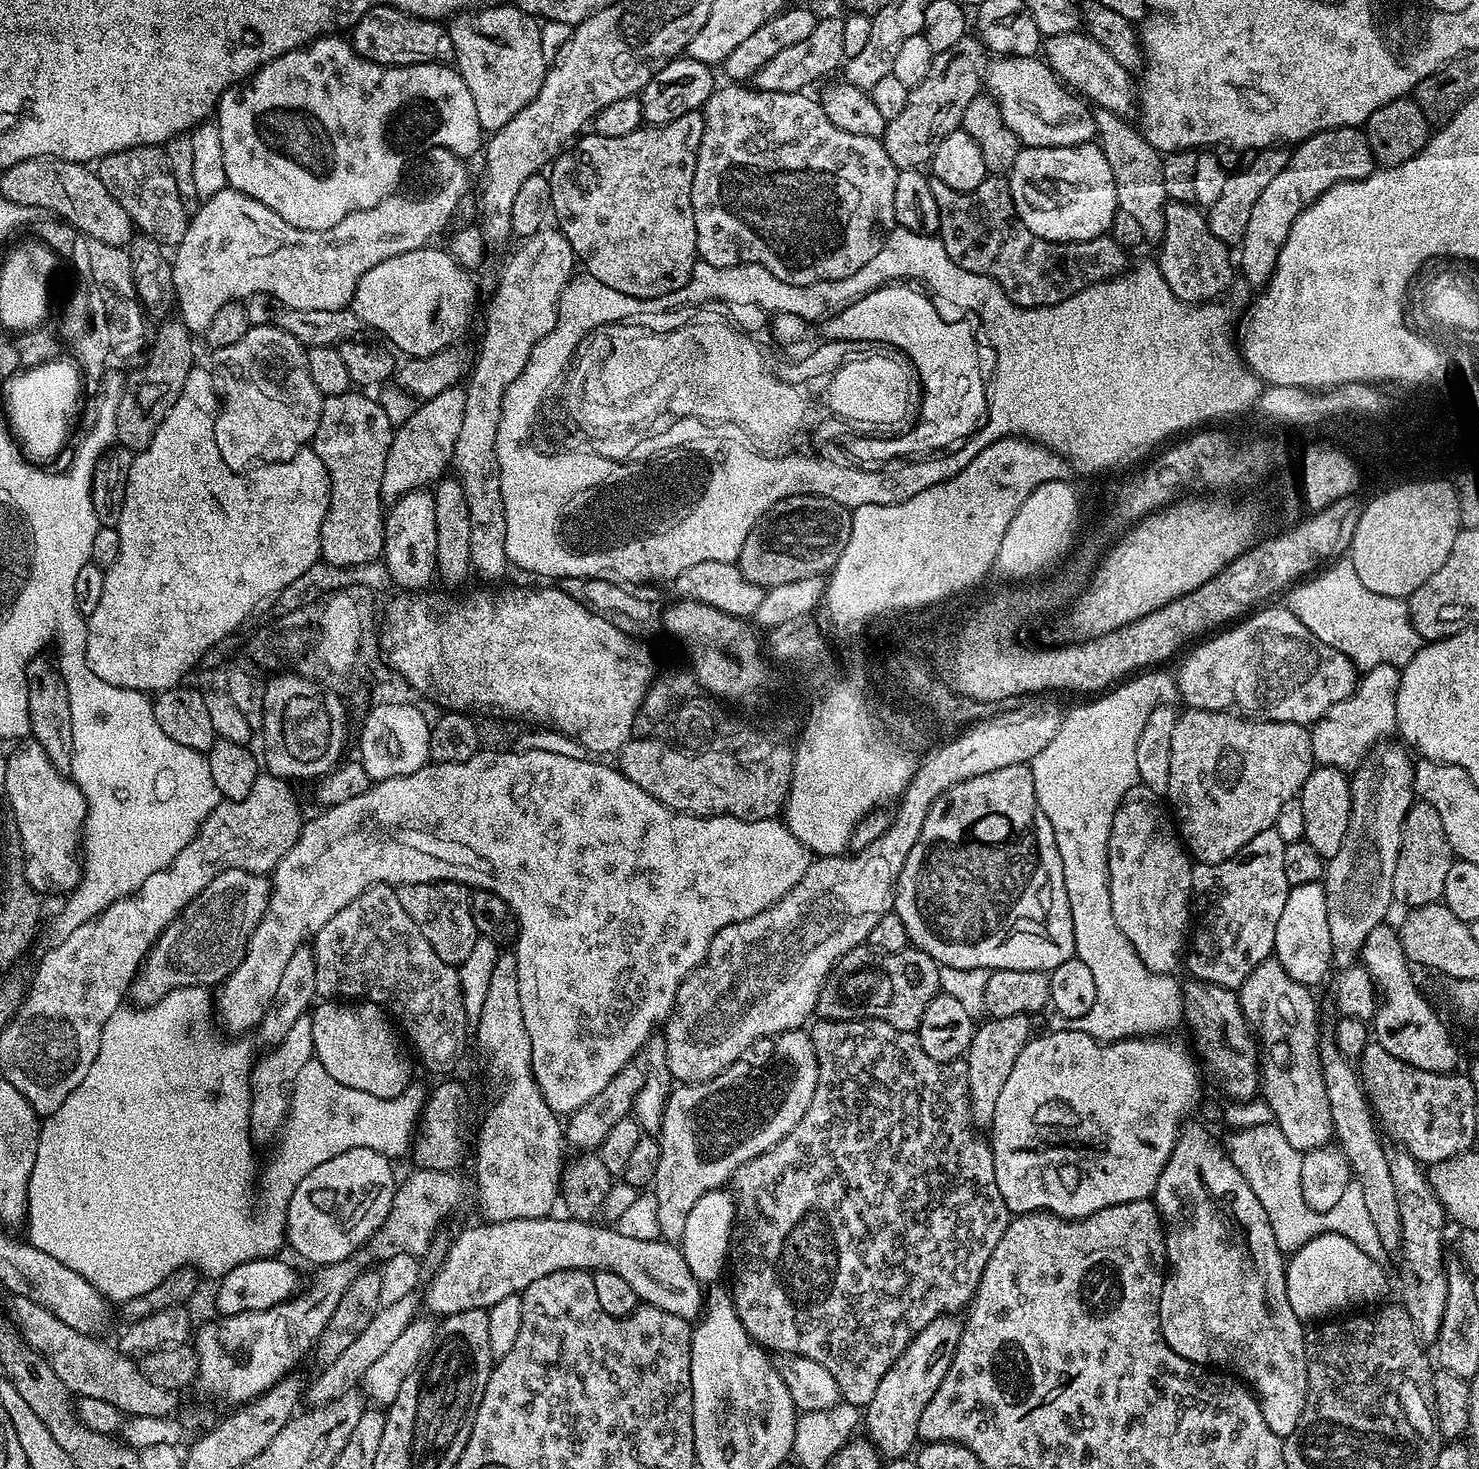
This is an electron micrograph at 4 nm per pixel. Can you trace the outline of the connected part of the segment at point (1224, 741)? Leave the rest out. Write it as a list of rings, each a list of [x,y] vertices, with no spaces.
[[[1232,710],[1181,711],[1176,717],[1174,739],[1170,741],[1170,786],[1166,800],[1189,857],[1201,864],[1217,864],[1238,854],[1254,834],[1262,834],[1262,830],[1275,825],[1278,810],[1299,797],[1300,787],[1313,767],[1312,734],[1305,725],[1257,720]]]

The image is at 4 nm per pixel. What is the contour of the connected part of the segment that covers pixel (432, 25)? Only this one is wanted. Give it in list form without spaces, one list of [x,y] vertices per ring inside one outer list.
[[[387,2],[362,14],[362,18],[350,29],[350,43],[363,60],[393,68],[404,68],[408,64],[439,64],[453,59],[450,34],[441,21],[410,16],[391,8]]]

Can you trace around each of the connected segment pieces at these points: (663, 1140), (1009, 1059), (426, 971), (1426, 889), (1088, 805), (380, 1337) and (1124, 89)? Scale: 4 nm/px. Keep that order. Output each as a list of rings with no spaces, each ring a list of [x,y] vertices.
[[[789,1030],[775,1037],[773,1044],[776,1045],[765,1068],[747,1068],[744,1062],[737,1062],[713,1080],[704,1084],[681,1083],[668,1095],[658,1133],[660,1161],[654,1181],[658,1226],[665,1241],[678,1242],[682,1234],[686,1234],[686,1218],[690,1218],[690,1210],[694,1210],[694,1202],[698,1202],[702,1194],[724,1188],[743,1164],[773,1148],[798,1126],[802,1114],[806,1114],[806,1106],[810,1106],[818,1082],[818,1062],[811,1035],[804,1030]]]
[[[1010,1015],[1008,1018],[986,1020],[973,1031],[964,1061],[967,1066],[967,1085],[970,1086],[971,1118],[977,1129],[991,1127],[1003,1083],[1010,1078],[1018,1055],[1031,1039],[1030,1021],[1028,1016]]]
[[[375,884],[370,886],[362,894],[358,894],[358,898],[354,898],[354,902],[350,902],[350,906],[342,906],[342,910],[338,910],[338,914],[334,914],[334,918],[330,918],[330,922],[326,922],[326,926],[322,926],[314,933],[314,939],[310,944],[312,953],[314,954],[314,962],[316,963],[316,994],[317,997],[324,1000],[340,1000],[341,998],[359,998],[361,1001],[369,1004],[379,1004],[389,1017],[400,1019],[399,1027],[402,1029],[403,1035],[412,1039],[412,1044],[416,1047],[416,1052],[420,1055],[420,1060],[432,1072],[444,1072],[440,1074],[452,1074],[456,1068],[456,1063],[460,1060],[460,1055],[464,1052],[464,1047],[470,1044],[470,1016],[468,1020],[469,1009],[462,998],[462,986],[460,985],[460,973],[457,965],[442,962],[442,958],[438,958],[438,954],[434,954],[434,946],[430,946],[430,942],[426,942],[426,938],[422,938],[422,930],[418,930],[418,926],[414,922],[414,918],[410,918],[410,914],[406,914],[406,910],[402,910],[402,902],[398,902],[398,894],[396,888],[391,884]]]
[[[1417,799],[1404,819],[1398,862],[1394,866],[1393,901],[1397,905],[1405,904],[1408,910],[1437,903],[1443,897],[1446,873],[1450,871],[1453,859],[1452,847],[1446,838],[1446,830],[1442,830],[1438,810],[1425,800]]]
[[[1164,670],[1141,671],[1139,674],[1117,683],[1111,690],[1089,699],[1092,700],[1089,704],[1080,704],[1077,708],[1070,709],[1068,713],[1065,711],[1058,726],[1058,734],[1054,734],[1054,738],[1050,738],[1046,750],[1039,752],[1030,762],[1032,777],[1034,778],[1034,794],[1038,798],[1038,806],[1042,806],[1042,814],[1046,814],[1046,818],[1050,818],[1050,826],[1054,826],[1054,838],[1058,842],[1058,854],[1062,858],[1062,878],[1066,882],[1066,898],[1070,902],[1070,918],[1074,922],[1075,959],[1086,962],[1086,967],[1091,970],[1094,977],[1094,1006],[1088,1013],[1082,1014],[1082,1018],[1071,1021],[1070,1028],[1073,1032],[1093,1036],[1095,1040],[1101,1042],[1156,1038],[1161,1034],[1171,1033],[1168,1031],[1176,1023],[1178,1025],[1181,1023],[1183,1015],[1184,994],[1181,981],[1176,981],[1177,977],[1172,974],[1151,972],[1142,962],[1142,958],[1138,958],[1138,954],[1132,943],[1126,938],[1126,934],[1122,934],[1122,930],[1118,930],[1118,922],[1114,922],[1114,906],[1110,906],[1110,878],[1108,877],[1108,843],[1110,842],[1110,830],[1114,826],[1114,814],[1118,814],[1118,806],[1122,802],[1122,798],[1126,798],[1126,794],[1140,778],[1138,774],[1138,737],[1142,735],[1142,726],[1146,726],[1146,718],[1150,718],[1150,710],[1154,710],[1160,704],[1175,705],[1178,700],[1176,676],[1173,673],[1160,671]]]
[[[416,1294],[402,1298],[402,1302],[394,1302],[394,1306],[381,1306],[354,1342],[332,1364],[319,1371],[320,1377],[309,1388],[307,1385],[307,1403],[309,1400],[309,1405],[312,1406],[329,1404],[331,1400],[338,1399],[343,1392],[353,1391],[357,1384],[363,1381],[366,1370],[370,1370],[370,1366],[374,1366],[374,1362],[378,1362],[378,1358],[382,1358],[382,1354],[386,1354],[390,1345],[401,1336],[402,1330],[406,1330],[406,1326],[410,1326],[413,1320],[417,1319],[419,1312],[416,1311],[419,1308],[422,1308],[422,1300]]]
[[[1080,30],[1070,34],[1054,34],[1043,41],[1042,56],[1048,67],[1069,89],[1075,90],[1096,108],[1124,114],[1131,104],[1133,107],[1134,80],[1128,77],[1131,76],[1129,69],[1123,68],[1101,44],[1094,42],[1092,36]]]

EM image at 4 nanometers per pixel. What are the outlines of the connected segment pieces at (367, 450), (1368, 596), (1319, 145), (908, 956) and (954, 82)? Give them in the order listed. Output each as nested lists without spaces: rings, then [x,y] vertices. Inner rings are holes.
[[[349,390],[338,394],[337,396],[325,396],[324,405],[322,406],[322,414],[318,418],[318,430],[312,436],[310,445],[312,451],[318,454],[318,458],[326,466],[326,474],[328,475],[328,485],[330,486],[330,494],[328,495],[328,513],[322,522],[322,530],[320,531],[320,560],[326,564],[334,566],[342,566],[349,568],[350,566],[358,566],[359,564],[369,564],[371,560],[380,560],[384,554],[384,518],[386,515],[385,505],[380,498],[382,490],[382,470],[386,466],[386,454],[392,445],[392,433],[394,425],[390,422],[390,418],[386,414],[386,410],[382,410],[379,399],[370,397],[360,390]]]
[[[1344,558],[1337,564],[1331,564],[1311,578],[1297,583],[1287,593],[1286,606],[1296,615],[1298,622],[1302,622],[1302,626],[1306,626],[1334,650],[1346,654],[1346,658],[1350,658],[1358,670],[1383,664],[1393,664],[1395,668],[1403,669],[1422,647],[1418,630],[1414,630],[1410,622],[1407,603],[1386,594],[1374,594],[1374,590],[1366,590],[1358,574],[1354,574],[1351,559]]]
[[[1359,127],[1331,128],[1314,134],[1308,140],[1299,141],[1291,149],[1288,164],[1270,181],[1270,186],[1262,190],[1258,202],[1254,202],[1250,223],[1246,226],[1246,234],[1238,248],[1239,271],[1241,268],[1245,278],[1252,284],[1267,284],[1272,279],[1278,254],[1298,214],[1302,214],[1321,194],[1336,184],[1346,180],[1365,180],[1377,168],[1368,139]]]
[[[909,946],[900,952],[885,952],[883,955],[875,950],[864,951],[863,947],[851,948],[841,960],[836,961],[818,994],[815,1015],[820,1020],[881,1020],[903,1032],[916,1032],[922,1022],[922,1014],[926,1012],[926,1006],[930,1006],[932,999],[941,991],[941,965],[915,946]]]
[[[965,34],[950,50],[942,50],[932,57],[932,65],[928,76],[908,94],[906,106],[893,120],[884,126],[882,143],[886,154],[890,154],[890,162],[898,170],[920,168],[932,159],[934,150],[942,142],[944,136],[957,131],[962,122],[962,114],[977,103],[976,95],[986,80],[986,49],[975,35]]]

